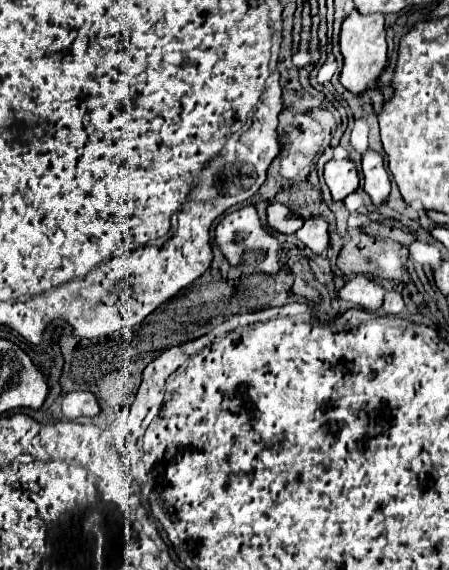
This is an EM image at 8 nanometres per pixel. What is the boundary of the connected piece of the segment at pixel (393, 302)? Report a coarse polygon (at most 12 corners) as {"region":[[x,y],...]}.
{"region":[[397,290],[385,296],[383,312],[401,314],[405,310],[403,296]]}

